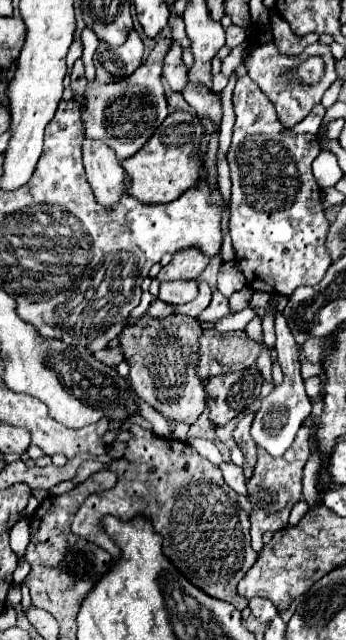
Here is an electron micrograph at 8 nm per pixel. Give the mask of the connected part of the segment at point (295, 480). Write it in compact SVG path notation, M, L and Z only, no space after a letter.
M308 417L302 423L292 447L282 457L270 457L270 453L266 453L264 449L258 449L258 463L254 467L252 477L246 481L248 501L252 503L250 521L252 521L252 547L254 547L254 551L262 549L262 535L266 531L280 531L282 529L282 521L288 519L292 507L302 497L302 469L310 457L312 427L314 427L314 419Z

